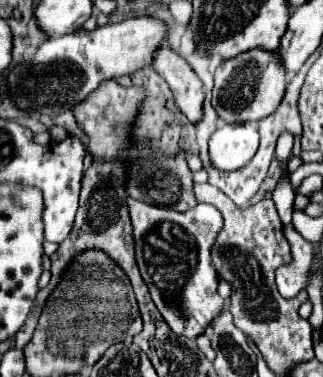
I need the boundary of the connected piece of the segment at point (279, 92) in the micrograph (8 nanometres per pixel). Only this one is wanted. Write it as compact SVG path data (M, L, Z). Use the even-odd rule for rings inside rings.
M250 49L240 53L238 57L226 59L216 75L214 75L214 91L212 91L212 105L222 121L232 123L246 123L246 121L260 121L274 113L282 103L286 93L286 67L282 57L276 53L268 53L266 49Z

